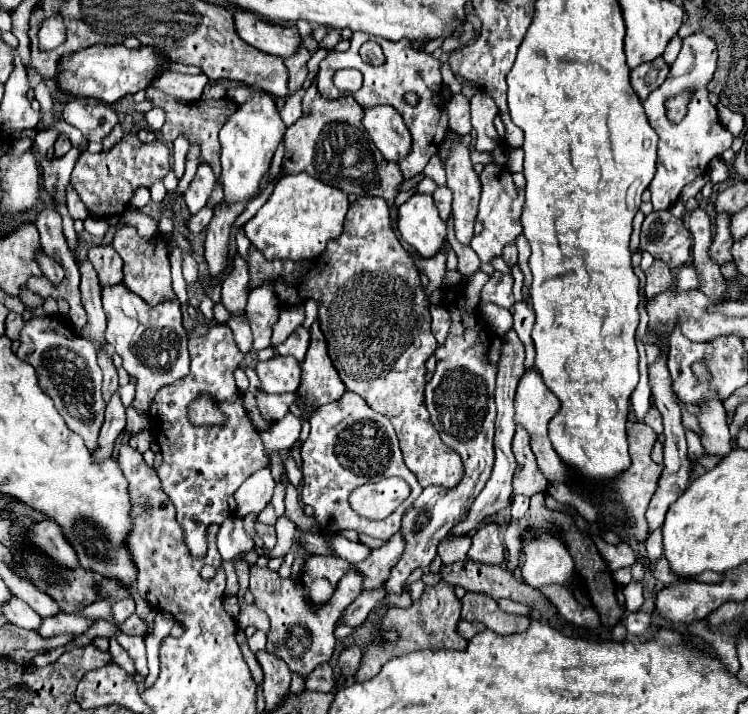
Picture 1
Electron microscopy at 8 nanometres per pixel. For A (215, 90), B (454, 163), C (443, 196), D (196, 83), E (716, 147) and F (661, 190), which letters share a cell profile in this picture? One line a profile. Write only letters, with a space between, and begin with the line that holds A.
A
B
C
D
E F

